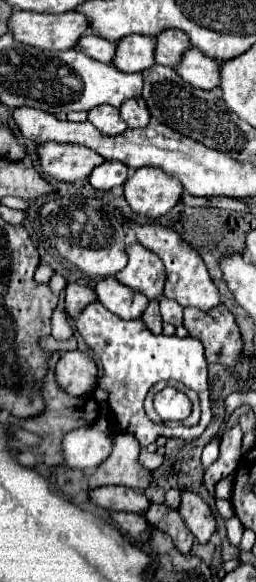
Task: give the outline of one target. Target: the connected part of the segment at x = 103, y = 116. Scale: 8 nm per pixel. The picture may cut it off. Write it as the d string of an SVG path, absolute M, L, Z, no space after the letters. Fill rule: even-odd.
M99 105L99 109L91 109L89 121L105 135L119 135L127 129L127 123L119 117L119 111L111 105Z

